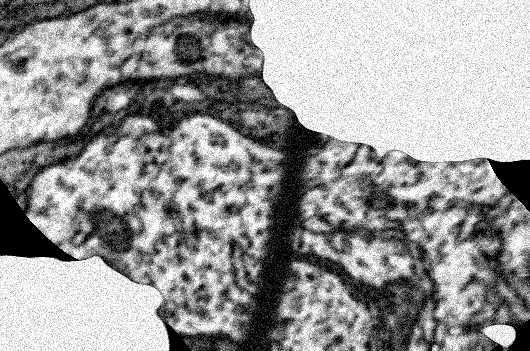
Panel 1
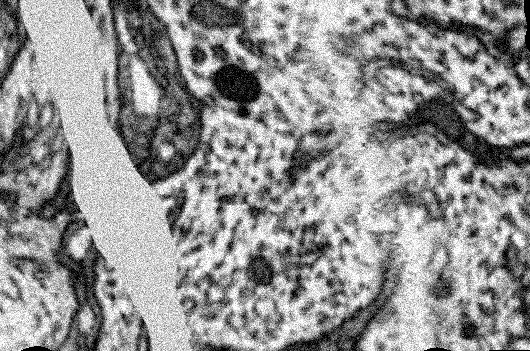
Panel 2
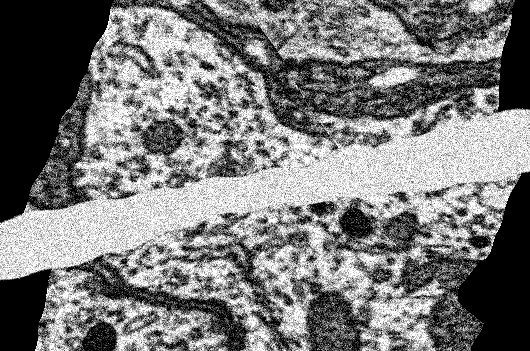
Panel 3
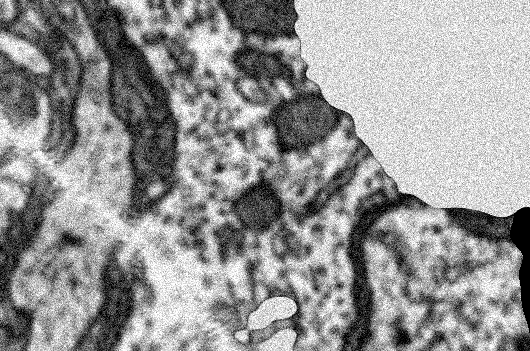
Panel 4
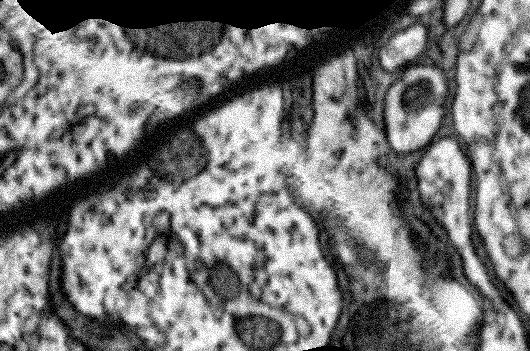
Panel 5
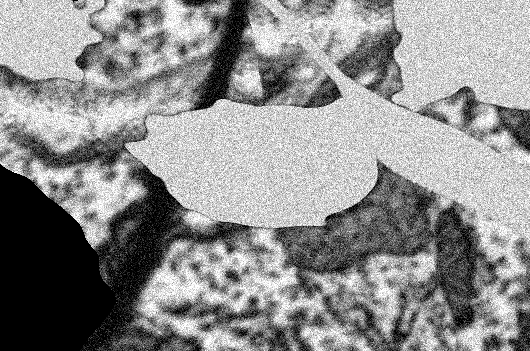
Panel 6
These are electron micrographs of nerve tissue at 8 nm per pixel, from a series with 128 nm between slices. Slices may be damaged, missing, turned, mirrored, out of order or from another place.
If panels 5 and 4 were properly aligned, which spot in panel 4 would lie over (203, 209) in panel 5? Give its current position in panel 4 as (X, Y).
(232, 258)

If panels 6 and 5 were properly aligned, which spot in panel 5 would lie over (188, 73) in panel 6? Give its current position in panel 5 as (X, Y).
(483, 186)

